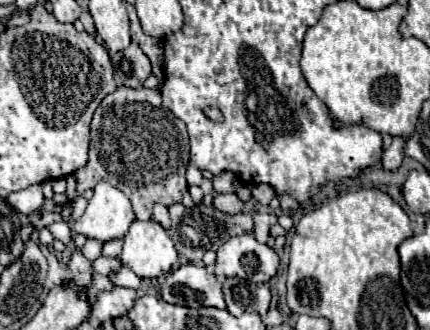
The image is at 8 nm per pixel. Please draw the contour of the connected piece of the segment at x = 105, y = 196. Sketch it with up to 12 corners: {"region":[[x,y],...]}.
{"region":[[98,183],[72,231],[106,243],[134,219],[120,189]]}

